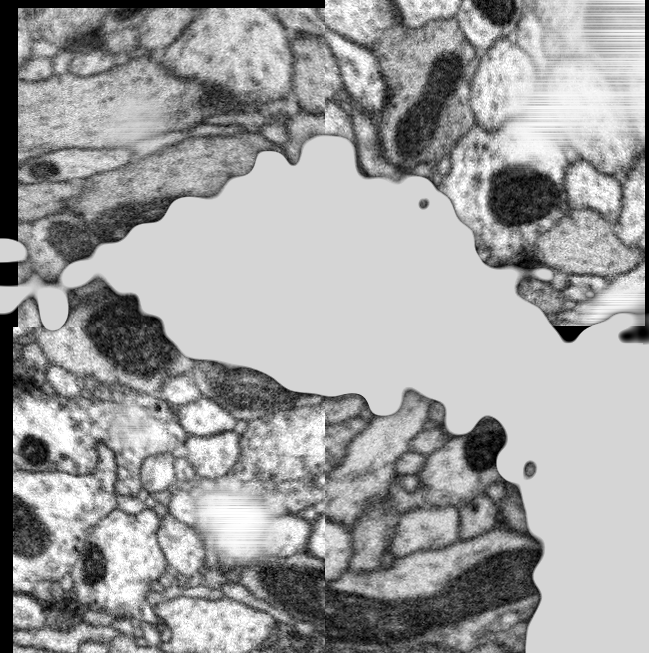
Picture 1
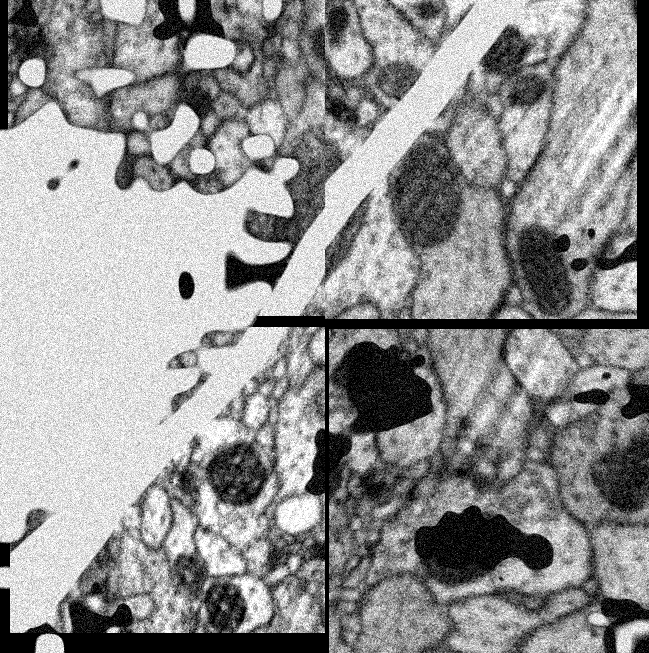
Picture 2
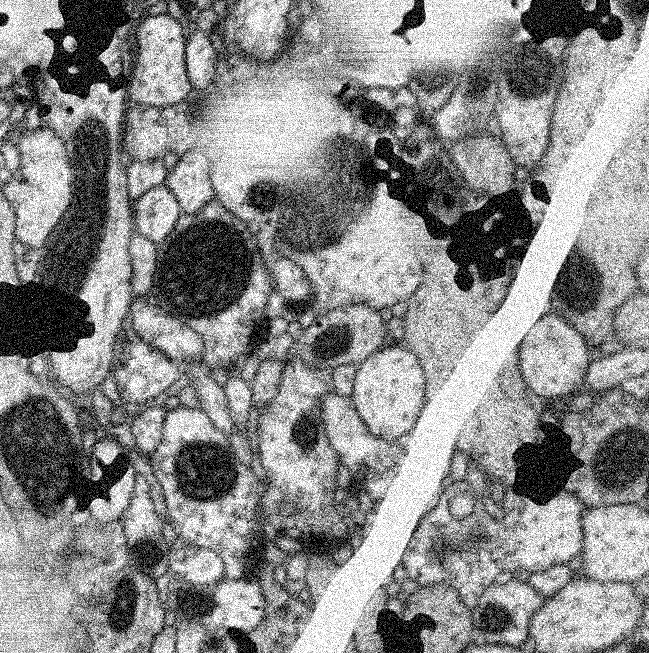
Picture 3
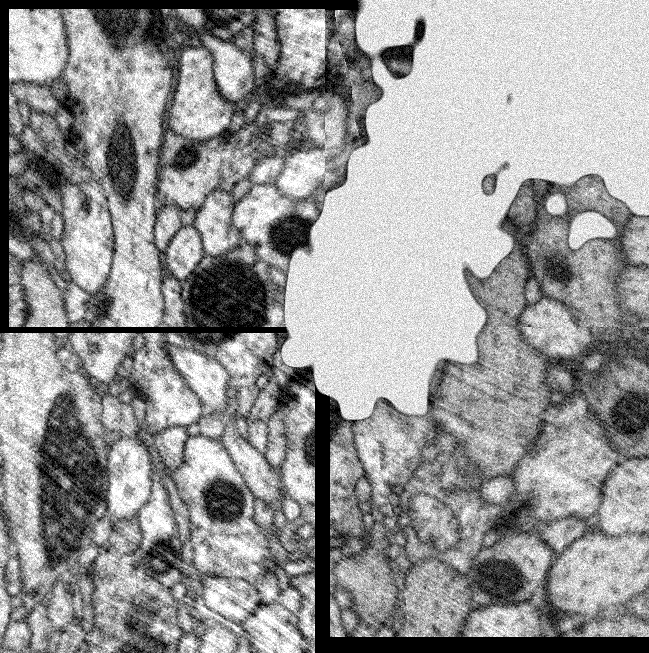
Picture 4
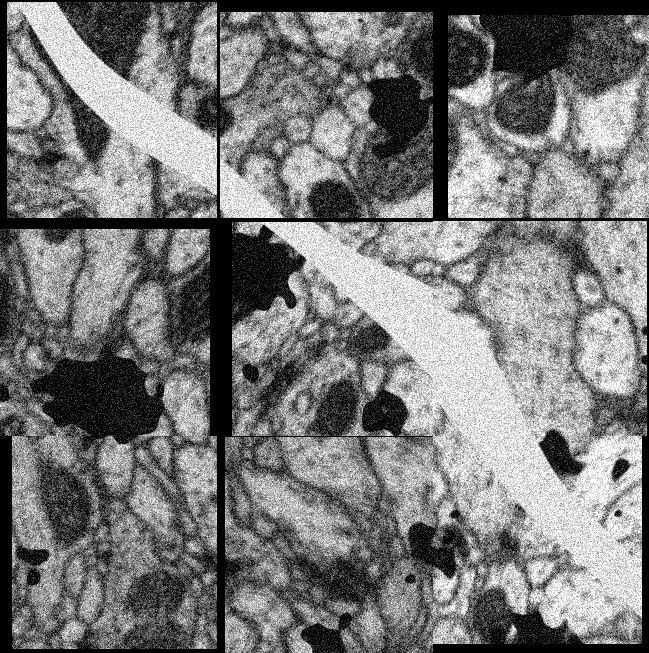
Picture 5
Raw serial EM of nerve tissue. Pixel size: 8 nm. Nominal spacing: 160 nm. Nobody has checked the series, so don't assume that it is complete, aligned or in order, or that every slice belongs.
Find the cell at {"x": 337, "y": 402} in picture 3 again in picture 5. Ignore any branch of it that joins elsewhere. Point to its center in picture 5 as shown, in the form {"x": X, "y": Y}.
{"x": 420, "y": 485}

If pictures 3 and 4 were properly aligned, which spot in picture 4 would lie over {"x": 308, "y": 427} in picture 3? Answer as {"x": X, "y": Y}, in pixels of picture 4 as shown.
{"x": 309, "y": 458}

